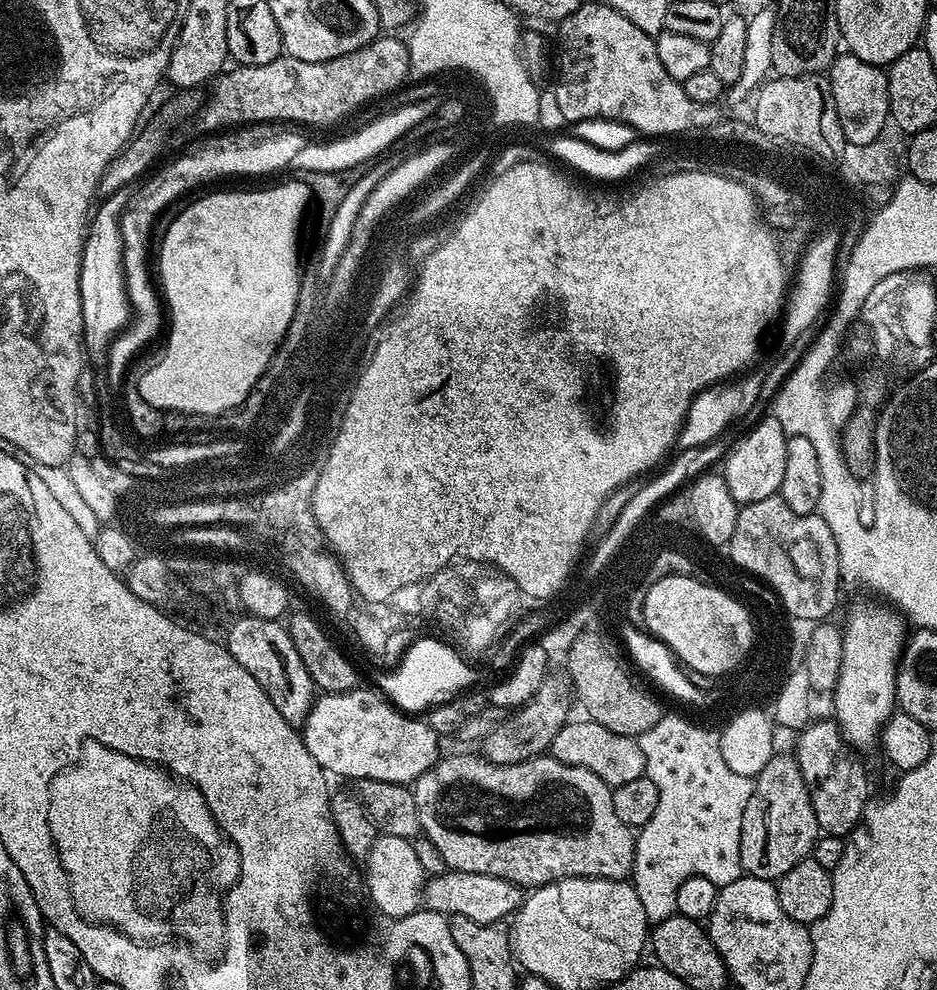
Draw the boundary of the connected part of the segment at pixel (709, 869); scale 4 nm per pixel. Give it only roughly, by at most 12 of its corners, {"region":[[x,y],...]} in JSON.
{"region":[[684,721],[644,736],[658,810],[630,882],[649,922],[678,886],[742,874],[753,777]]}

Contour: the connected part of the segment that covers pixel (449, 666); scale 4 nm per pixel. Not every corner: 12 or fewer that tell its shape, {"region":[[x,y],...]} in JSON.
{"region":[[415,639],[383,671],[379,691],[420,714],[453,701],[474,678],[451,643]]}

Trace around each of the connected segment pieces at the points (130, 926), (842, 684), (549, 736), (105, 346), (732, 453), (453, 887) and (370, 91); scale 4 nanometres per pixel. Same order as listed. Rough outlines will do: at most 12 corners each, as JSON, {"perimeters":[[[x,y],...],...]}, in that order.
{"perimeters":[[[97,740],[52,779],[80,915],[224,938],[240,855],[206,798]],[[856,604],[842,624],[834,719],[857,750],[897,711],[906,620]],[[549,675],[482,741],[496,764],[543,756],[570,719],[574,693]],[[131,187],[103,197],[80,263],[87,359],[107,365],[128,326],[120,215]],[[772,414],[735,441],[722,474],[738,505],[779,493],[788,435]],[[445,870],[425,879],[423,907],[499,924],[525,889],[506,878]],[[394,34],[215,77],[200,132],[332,124],[407,76]]]}

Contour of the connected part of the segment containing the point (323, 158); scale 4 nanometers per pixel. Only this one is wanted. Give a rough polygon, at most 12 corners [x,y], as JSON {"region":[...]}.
{"region":[[432,98],[404,104],[333,144],[301,143],[303,174],[368,164],[405,139]]}

